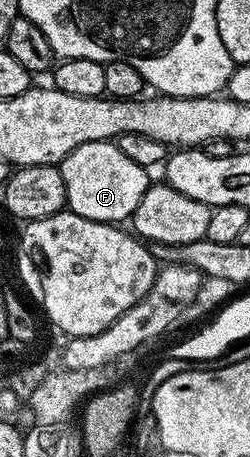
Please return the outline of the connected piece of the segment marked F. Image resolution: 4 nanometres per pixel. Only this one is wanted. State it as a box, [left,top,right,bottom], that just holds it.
[58,140,150,224]

